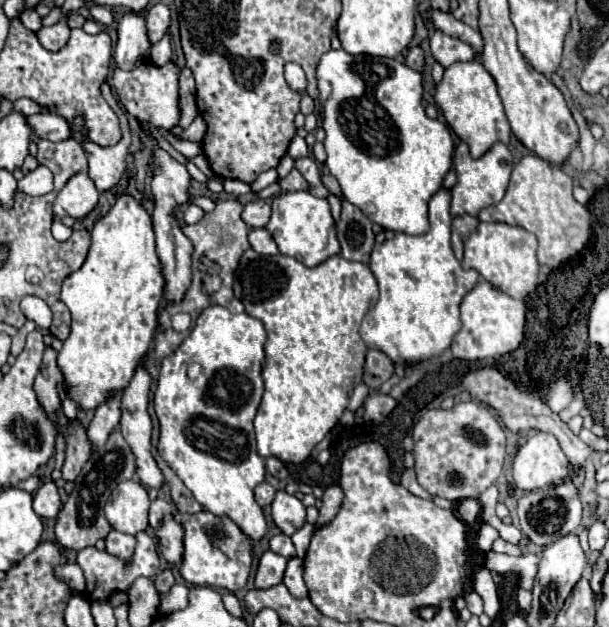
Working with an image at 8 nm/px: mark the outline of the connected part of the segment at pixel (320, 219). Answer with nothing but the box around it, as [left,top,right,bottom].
[266,192,340,268]

